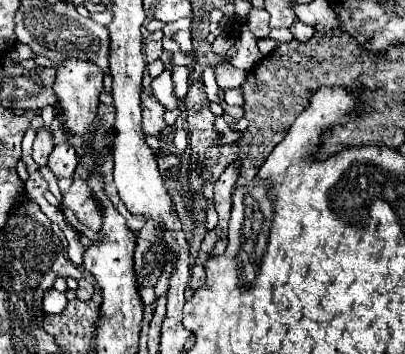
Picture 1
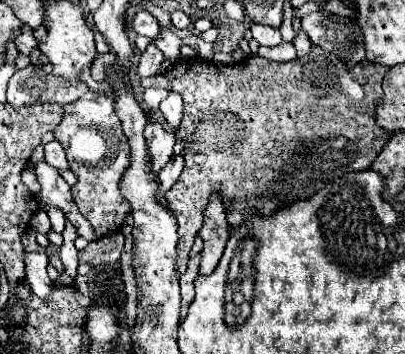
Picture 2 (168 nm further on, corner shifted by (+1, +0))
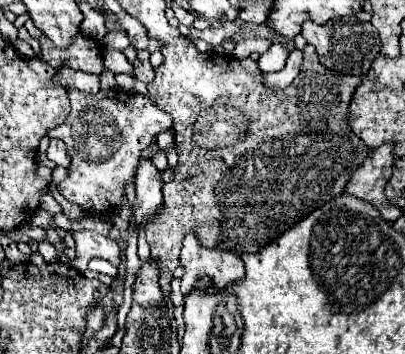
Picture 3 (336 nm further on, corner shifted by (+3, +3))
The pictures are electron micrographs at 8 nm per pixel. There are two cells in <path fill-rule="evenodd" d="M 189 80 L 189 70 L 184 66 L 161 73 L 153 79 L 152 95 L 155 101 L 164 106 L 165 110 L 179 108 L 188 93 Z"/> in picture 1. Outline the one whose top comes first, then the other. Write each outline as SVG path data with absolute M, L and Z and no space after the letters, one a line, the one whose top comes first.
M182 66L170 69L170 72L172 72L172 83L174 84L176 100L180 104L182 99L184 99L188 93L190 80L189 70Z
M167 70L161 73L159 77L154 78L152 85L152 95L154 96L155 101L158 101L159 104L164 106L165 110L172 110L180 107L174 93L172 72L170 72L170 70Z

